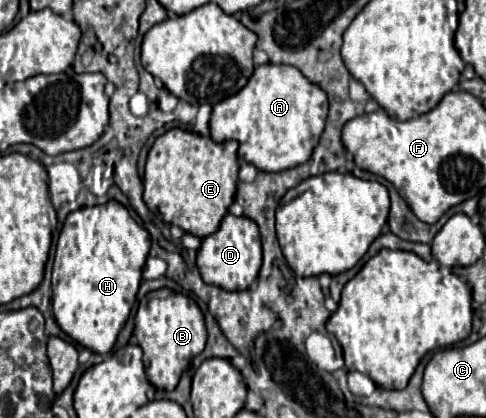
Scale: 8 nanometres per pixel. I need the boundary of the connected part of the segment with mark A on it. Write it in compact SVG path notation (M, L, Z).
M264 64L264 66L256 66L252 78L238 94L226 98L224 102L218 102L212 108L210 136L218 144L226 140L236 140L240 144L238 156L254 164L258 170L282 172L308 162L324 132L326 114L328 114L328 96L324 94L324 90L320 90L320 86L308 82L308 78L304 78L304 74L300 74L300 70L296 70L294 66Z

